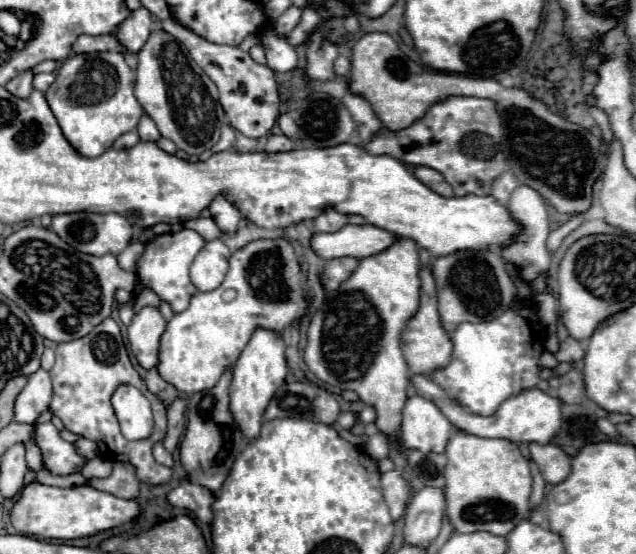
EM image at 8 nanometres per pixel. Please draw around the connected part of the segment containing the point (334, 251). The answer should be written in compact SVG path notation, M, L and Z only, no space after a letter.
M347 225L337 233L317 233L311 239L311 247L325 259L357 257L365 259L383 253L397 241L397 235L379 229L375 225Z

